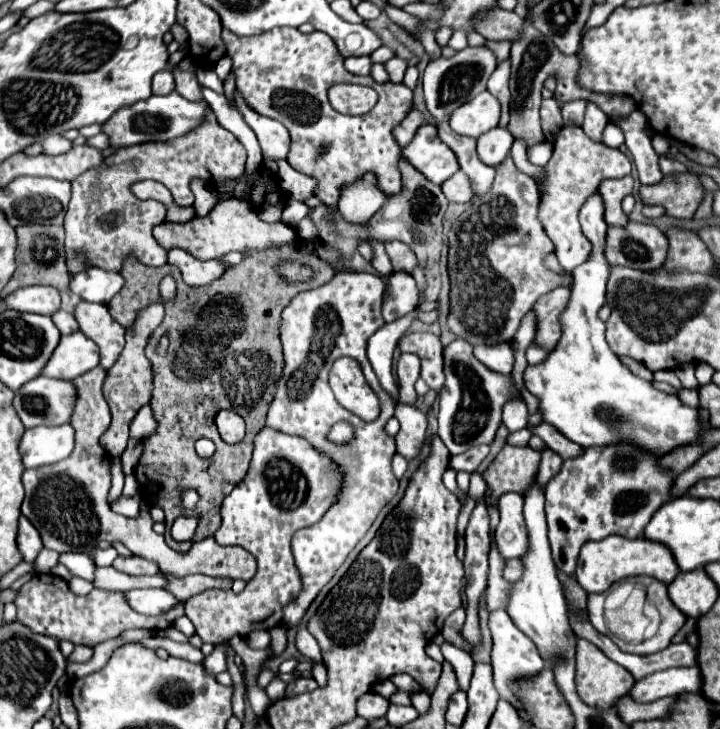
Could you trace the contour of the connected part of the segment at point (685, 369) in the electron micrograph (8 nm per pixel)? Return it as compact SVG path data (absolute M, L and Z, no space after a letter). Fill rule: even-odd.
M680 364L678 368L674 368L674 374L680 378L684 388L698 388L698 382L694 378L694 366L690 364Z

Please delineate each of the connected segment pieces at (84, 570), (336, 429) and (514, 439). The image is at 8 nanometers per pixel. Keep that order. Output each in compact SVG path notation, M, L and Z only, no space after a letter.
M68 552L68 554L60 554L60 564L63 564L70 570L72 576L84 578L88 582L94 580L94 568L96 565L87 552Z
M345 421L336 423L328 433L328 439L338 444L343 444L352 438L353 428Z
M528 429L523 432L510 433L507 438L506 444L512 446L527 446L532 434Z

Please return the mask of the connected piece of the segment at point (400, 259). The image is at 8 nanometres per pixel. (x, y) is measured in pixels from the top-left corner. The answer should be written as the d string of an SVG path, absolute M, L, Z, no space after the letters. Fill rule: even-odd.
M398 240L388 242L386 252L388 252L390 262L396 272L412 272L412 268L416 266L416 256L404 242L398 242Z

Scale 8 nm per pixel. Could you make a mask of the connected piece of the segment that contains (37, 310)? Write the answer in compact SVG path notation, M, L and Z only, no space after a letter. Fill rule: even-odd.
M30 286L20 288L4 298L6 306L16 312L34 312L34 314L54 314L60 310L60 294L52 286Z

